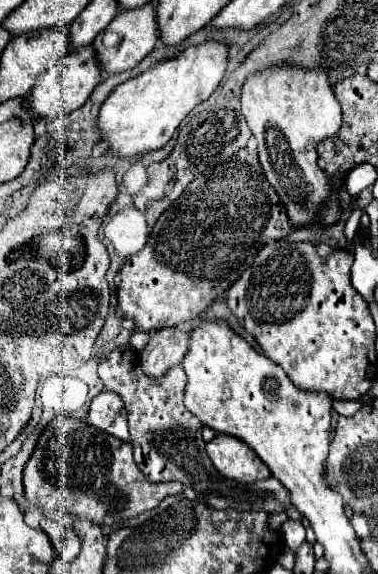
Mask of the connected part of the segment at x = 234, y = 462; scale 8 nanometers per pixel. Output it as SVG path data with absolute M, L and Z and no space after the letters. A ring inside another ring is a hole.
M216 434L214 440L206 444L206 452L216 470L226 478L242 484L270 478L268 466L256 456L256 452L230 434Z

